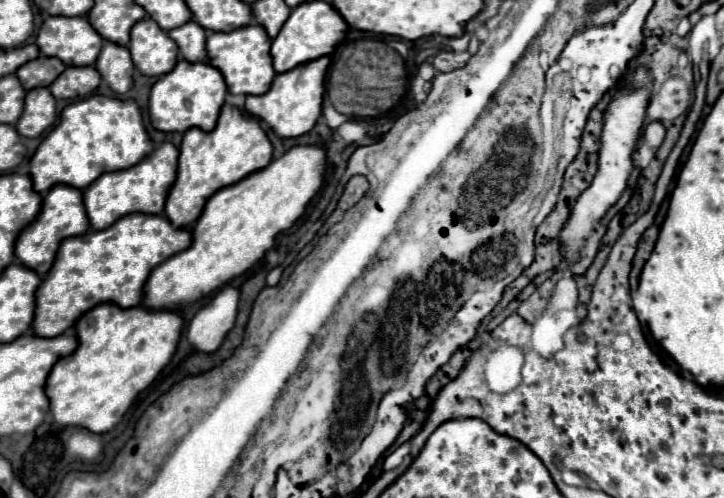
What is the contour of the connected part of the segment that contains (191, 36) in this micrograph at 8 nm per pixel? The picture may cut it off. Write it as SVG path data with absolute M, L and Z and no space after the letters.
M194 19L168 31L168 35L180 47L180 53L186 61L208 61L206 55L206 29L200 27Z

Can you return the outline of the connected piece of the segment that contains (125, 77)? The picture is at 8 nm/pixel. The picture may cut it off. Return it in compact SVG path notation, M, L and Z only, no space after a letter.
M110 41L104 43L96 61L96 69L116 93L126 93L134 83L132 79L134 63L132 63L128 47L122 47Z

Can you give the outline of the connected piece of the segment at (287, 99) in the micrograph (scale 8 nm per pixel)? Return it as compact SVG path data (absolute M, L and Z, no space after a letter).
M330 57L314 59L310 63L302 63L294 67L294 71L286 71L276 75L272 87L264 95L250 95L246 99L246 111L262 121L266 121L280 137L298 137L308 133L318 117L322 115L322 97L324 97L324 77L330 65Z

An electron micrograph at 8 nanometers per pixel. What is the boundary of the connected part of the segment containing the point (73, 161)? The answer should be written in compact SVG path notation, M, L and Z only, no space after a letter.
M92 95L70 103L62 115L60 123L44 137L30 159L30 175L40 195L46 195L58 183L84 189L102 173L128 169L152 151L140 107L132 99Z

